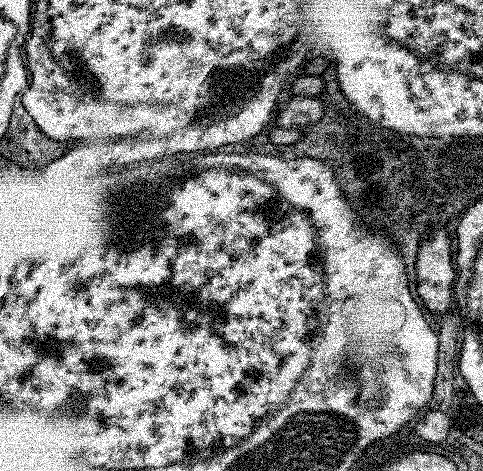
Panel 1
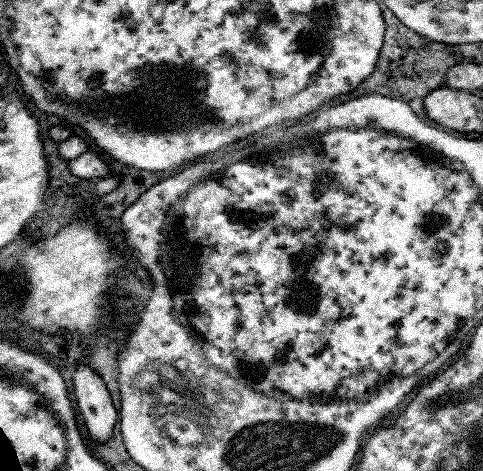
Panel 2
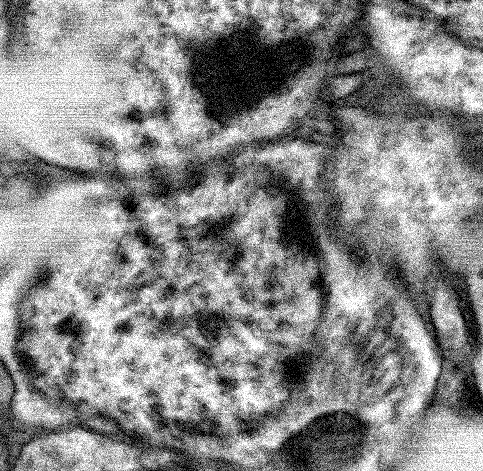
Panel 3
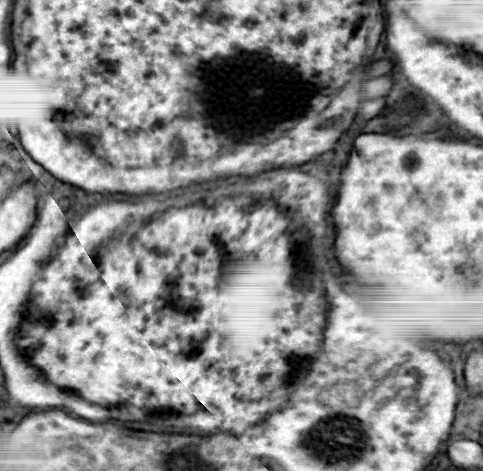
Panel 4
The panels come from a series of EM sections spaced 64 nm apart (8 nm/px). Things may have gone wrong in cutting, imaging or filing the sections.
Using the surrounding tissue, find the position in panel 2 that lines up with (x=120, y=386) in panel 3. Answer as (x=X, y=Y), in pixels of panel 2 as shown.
(x=423, y=306)

